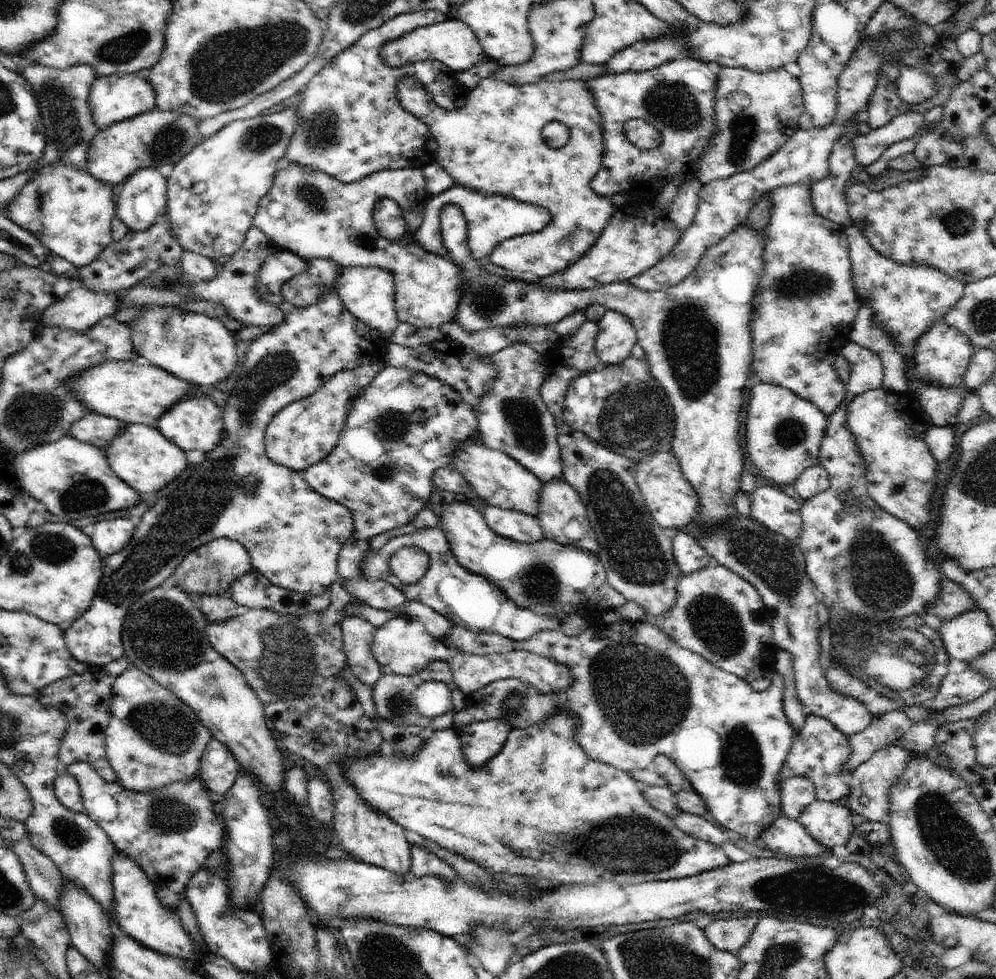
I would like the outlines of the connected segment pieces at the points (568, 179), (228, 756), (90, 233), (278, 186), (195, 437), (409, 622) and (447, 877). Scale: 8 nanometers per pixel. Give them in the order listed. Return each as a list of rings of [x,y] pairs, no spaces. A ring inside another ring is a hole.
[[[406,76],[398,80],[398,100],[404,110],[428,124],[438,144],[436,162],[454,178],[456,186],[466,186],[484,196],[492,194],[532,203],[546,208],[552,214],[552,222],[542,232],[517,236],[497,245],[489,260],[496,266],[533,279],[560,274],[568,266],[576,264],[592,248],[592,244],[596,244],[604,226],[620,208],[610,196],[596,194],[589,185],[602,166],[604,130],[600,110],[583,80],[547,82],[540,79],[535,83],[512,86],[506,81],[486,78],[471,89],[464,108],[450,112],[429,100],[428,90],[424,90],[416,78]],[[554,120],[570,129],[570,138],[562,148],[549,150],[541,132],[546,124]]]
[[[212,739],[201,759],[199,778],[216,794],[226,794],[236,778],[239,764],[236,757],[218,739]]]
[[[54,164],[44,166],[36,172],[36,176],[26,182],[20,194],[8,204],[4,216],[16,226],[24,228],[28,234],[34,234],[52,254],[61,256],[76,267],[90,266],[94,260],[104,252],[104,249],[113,241],[110,222],[116,216],[116,198],[113,187],[96,180],[86,170],[76,170],[70,164]]]
[[[290,162],[290,164],[282,165],[278,169],[278,174],[275,174],[272,188],[260,200],[260,206],[253,218],[253,225],[258,230],[262,230],[274,243],[279,244],[285,250],[298,254],[304,260],[326,258],[326,260],[338,262],[342,267],[370,268],[370,266],[378,266],[382,270],[388,270],[394,276],[394,304],[398,320],[402,324],[408,323],[418,328],[434,328],[450,322],[458,314],[458,302],[462,298],[460,286],[462,286],[464,278],[462,278],[460,266],[456,266],[451,260],[438,258],[436,254],[426,252],[412,238],[424,220],[427,204],[431,197],[425,186],[423,172],[416,168],[386,169],[369,174],[355,183],[344,184],[324,172],[303,169],[296,162]],[[384,198],[391,198],[392,202],[398,202],[398,206],[404,213],[408,236],[404,236],[396,242],[382,238],[376,230],[375,206],[378,200],[384,200]]]
[[[188,396],[182,398],[178,404],[174,404],[166,414],[160,416],[160,420],[154,422],[154,427],[162,433],[166,440],[178,446],[183,451],[201,450],[205,454],[216,450],[216,446],[222,442],[227,433],[227,426],[224,422],[224,410],[212,399]]]
[[[390,618],[382,626],[377,627],[372,640],[372,654],[380,666],[389,666],[394,674],[414,676],[428,668],[428,664],[443,660],[450,663],[452,660],[448,647],[445,647],[429,632],[425,632],[424,624],[418,619]]]
[[[411,844],[411,868],[410,872],[415,876],[438,876],[444,882],[458,880],[456,871],[448,866],[444,860],[434,856],[428,848],[420,844]]]

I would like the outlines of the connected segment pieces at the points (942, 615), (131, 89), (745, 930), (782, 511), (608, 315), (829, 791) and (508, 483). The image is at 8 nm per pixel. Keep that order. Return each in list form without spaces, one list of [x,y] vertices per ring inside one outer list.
[[[942,578],[942,590],[934,604],[928,604],[924,612],[938,617],[942,622],[952,620],[968,610],[978,610],[980,604],[974,602],[974,598],[964,592],[964,588],[948,578]]]
[[[147,72],[141,73],[141,76],[138,76],[138,73],[114,74],[107,77],[98,77],[94,80],[88,104],[90,104],[92,118],[94,118],[99,130],[153,111],[156,108],[156,90],[148,82],[148,78],[144,77]]]
[[[758,917],[716,919],[702,930],[712,946],[737,956],[744,944],[750,940],[750,936],[759,922]]]
[[[758,486],[751,493],[740,489],[732,504],[742,517],[756,520],[786,540],[798,538],[802,534],[802,501],[791,491],[783,492],[772,486]]]
[[[607,309],[597,325],[594,352],[606,366],[620,364],[638,350],[636,329],[624,313]]]
[[[807,712],[804,726],[796,733],[790,754],[780,770],[780,780],[786,781],[792,776],[810,778],[816,786],[815,798],[819,801],[836,802],[848,796],[848,773],[844,770],[844,764],[852,754],[848,738],[849,736],[842,734],[828,719]]]
[[[474,443],[470,446],[462,444],[462,448],[454,450],[452,463],[487,506],[496,506],[496,508],[503,508],[504,510],[516,510],[516,512],[538,518],[540,498],[542,498],[540,494],[544,490],[542,488],[544,482],[540,478],[536,478],[527,468],[518,464],[516,460],[510,458],[508,454],[504,454],[500,450],[490,450],[481,443]]]

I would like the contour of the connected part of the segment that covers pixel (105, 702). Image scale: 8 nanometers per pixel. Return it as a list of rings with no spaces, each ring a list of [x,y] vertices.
[[[126,656],[105,664],[103,667],[90,667],[84,674],[72,675],[46,686],[38,694],[38,702],[42,706],[54,706],[64,712],[67,718],[68,730],[58,753],[60,767],[67,767],[76,763],[92,764],[104,782],[116,782],[118,774],[110,766],[105,751],[105,730],[108,726],[110,714],[110,700],[112,700],[114,681],[126,672],[131,665]]]

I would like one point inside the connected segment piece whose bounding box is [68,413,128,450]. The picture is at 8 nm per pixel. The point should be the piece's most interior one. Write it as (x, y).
(95, 429)

